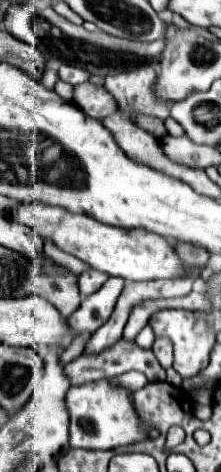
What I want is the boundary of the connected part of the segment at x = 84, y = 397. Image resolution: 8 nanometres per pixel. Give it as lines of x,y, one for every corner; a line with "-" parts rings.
99,379
95,383
83,383
71,387
67,393
67,407
71,415
71,447
105,451
123,445
133,445
145,439
159,437
157,429
143,429
143,421
133,405
133,393
121,385
113,385
111,379

